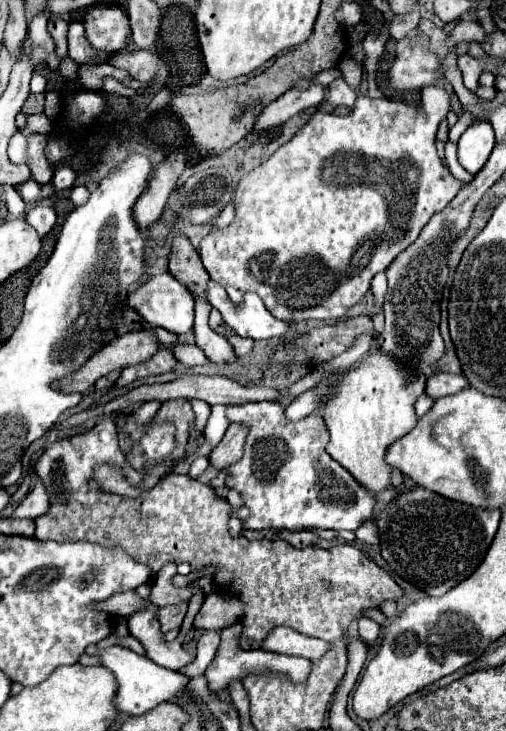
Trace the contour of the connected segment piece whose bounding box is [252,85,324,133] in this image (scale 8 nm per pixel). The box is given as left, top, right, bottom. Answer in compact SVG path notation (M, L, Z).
M314 85L304 91L286 91L282 97L272 101L266 109L262 109L260 117L254 121L252 131L258 133L258 131L266 131L286 123L296 113L318 105L322 101L322 93L324 93L322 85Z

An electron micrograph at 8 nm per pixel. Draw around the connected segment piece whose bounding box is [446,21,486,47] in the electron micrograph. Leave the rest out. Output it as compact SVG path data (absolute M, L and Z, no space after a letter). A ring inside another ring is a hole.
M470 21L470 23L458 23L454 27L454 31L447 40L448 47L454 47L461 41L482 41L484 39L484 29L476 23L476 21Z

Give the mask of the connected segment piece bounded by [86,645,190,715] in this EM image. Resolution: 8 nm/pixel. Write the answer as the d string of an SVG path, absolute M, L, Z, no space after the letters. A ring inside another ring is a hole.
M90 645L86 649L86 655L100 655L104 659L106 667L114 673L114 677L120 685L118 693L116 693L116 707L128 715L144 715L144 713L150 713L160 703L176 701L180 691L184 691L184 687L190 683L190 677L186 677L178 671L172 671L172 669L164 669L164 667L156 665L154 661L150 661L146 655L136 655L134 651L130 651L124 645L112 645L106 651L98 651L96 645Z

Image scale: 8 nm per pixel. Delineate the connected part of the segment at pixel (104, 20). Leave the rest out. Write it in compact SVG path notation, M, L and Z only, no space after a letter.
M96 3L84 15L84 31L88 43L108 55L122 53L130 47L130 19L120 5Z

